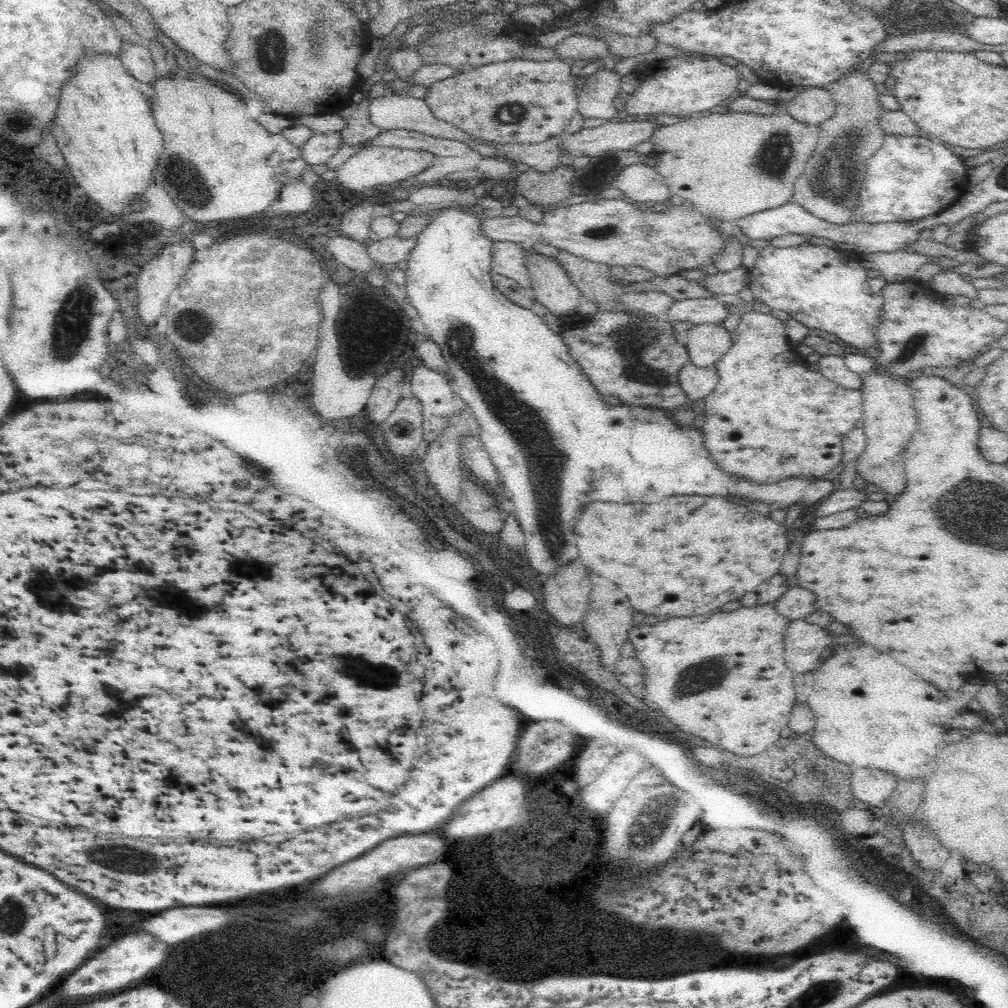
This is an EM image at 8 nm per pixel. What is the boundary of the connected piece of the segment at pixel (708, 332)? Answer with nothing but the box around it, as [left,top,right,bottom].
[687,322,730,368]

